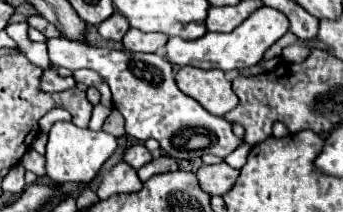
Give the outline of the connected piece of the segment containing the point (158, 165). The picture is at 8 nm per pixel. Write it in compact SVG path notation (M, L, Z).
M159 156L159 158L151 160L149 164L145 164L143 168L139 168L137 174L139 174L141 182L145 182L145 180L149 180L149 178L155 176L155 174L173 172L173 170L177 170L177 162L175 162L171 156Z

